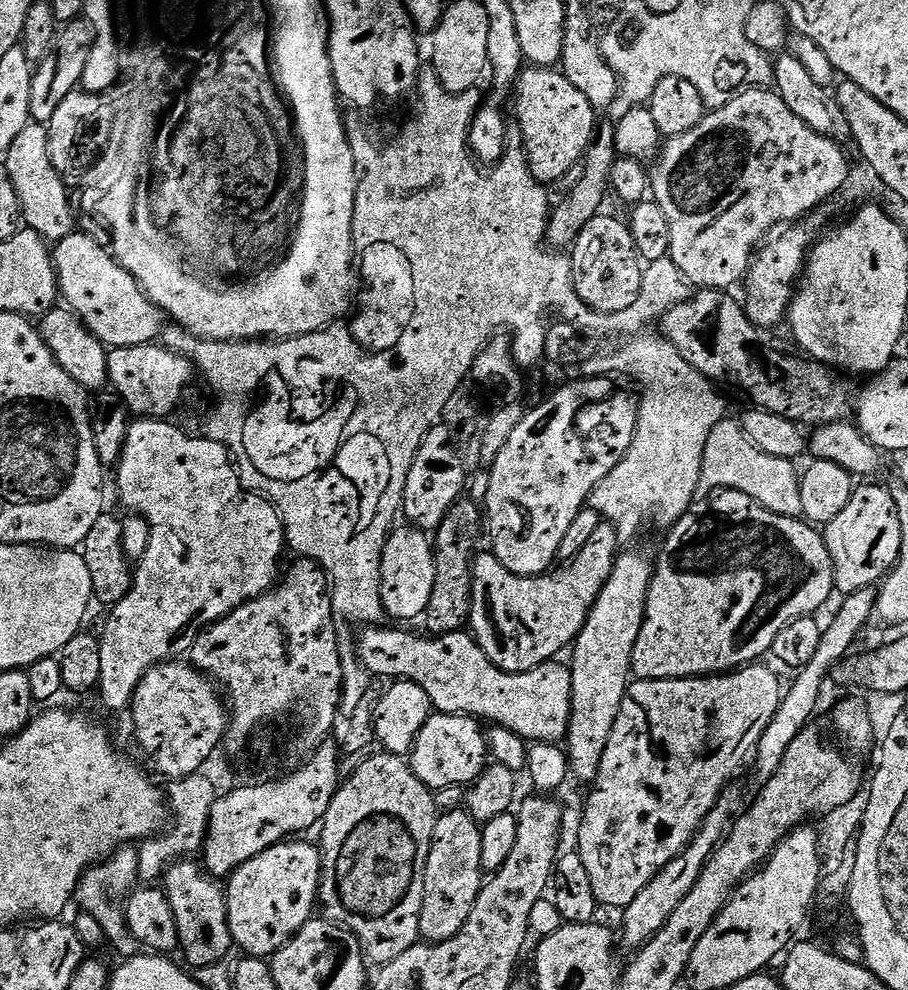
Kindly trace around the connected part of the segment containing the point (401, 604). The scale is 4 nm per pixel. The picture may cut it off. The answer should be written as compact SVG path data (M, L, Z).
M397 527L389 535L384 547L380 571L380 597L384 603L384 611L389 617L419 621L430 602L430 594L434 591L436 553L433 541L419 528L403 527Z

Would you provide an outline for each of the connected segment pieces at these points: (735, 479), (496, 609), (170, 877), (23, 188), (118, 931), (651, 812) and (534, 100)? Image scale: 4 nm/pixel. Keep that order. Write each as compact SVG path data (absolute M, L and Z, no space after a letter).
M726 418L710 430L710 438L706 438L706 450L702 454L702 470L700 471L700 481L696 487L696 500L702 502L711 501L713 495L721 490L729 492L741 492L754 502L758 502L766 510L774 514L783 516L803 517L802 490L800 489L801 473L797 470L797 465L786 458L774 458L774 454L766 454L746 438L746 430L741 426L739 419Z
M602 522L598 526L598 530L594 530L594 535L591 536L590 542L586 542L586 546L582 548L573 560L569 560L563 566L560 566L564 568L557 567L543 576L519 576L510 570L506 570L506 566L502 566L502 562L498 562L496 556L491 554L485 554L485 556L477 555L472 561L472 619L470 621L470 632L471 635L476 637L476 644L486 654L486 658L490 658L490 662L494 662L494 666L498 666L504 672L525 672L526 670L534 670L539 664L555 661L559 657L556 655L564 647L565 651L575 641L577 634L582 630L582 626L590 614L590 610L594 606L594 602L598 598L598 594L602 594L602 586L606 586L606 582L614 570L614 562L621 551L622 545L620 543L622 543L622 537L617 532L615 525Z
M182 859L168 869L162 877L162 887L170 898L174 920L178 922L179 951L191 963L193 969L210 966L228 952L234 945L228 921L228 898L226 888L217 877L210 875L203 863L195 859Z
M35 122L28 123L26 130L14 138L14 146L8 148L2 162L8 168L10 182L14 182L23 223L49 242L59 242L71 234L77 224L76 216L72 213L72 200L68 197L70 189L50 160L47 127Z
M125 846L111 854L107 860L101 861L84 872L76 887L73 901L79 909L89 912L99 922L107 938L107 943L114 946L122 958L131 958L139 953L140 947L129 934L125 920L125 909L128 898L139 883L139 852L137 847Z
M756 662L751 666L741 667L731 674L713 674L707 678L689 678L687 680L638 680L633 679L628 685L626 694L622 698L622 710L618 710L618 718L614 718L614 730L610 730L610 742L606 742L606 750L602 754L602 762L598 766L598 774L591 785L592 793L584 804L584 817L580 820L580 833L576 840L582 862L586 862L586 871L590 873L590 882L594 885L594 898L597 905L622 910L638 893L646 890L646 886L660 873L670 861L678 858L684 847L696 837L696 831L702 826L706 814L718 802L725 788L733 783L732 780L744 768L744 760L736 756L740 747L749 741L760 739L764 729L770 726L774 714L778 714L782 699L782 684L768 668L763 668L763 663Z
M528 66L521 71L514 82L516 88L516 120L520 123L522 147L526 152L529 168L540 183L552 185L562 179L573 167L573 170L583 161L585 150L590 146L590 138L594 134L594 126L598 123L598 109L590 106L586 94L566 78L563 71L555 67L538 68Z

